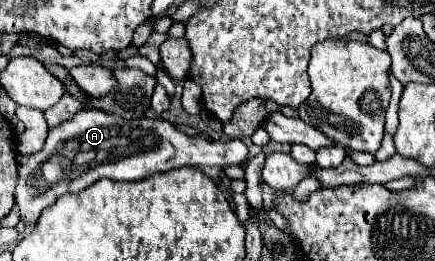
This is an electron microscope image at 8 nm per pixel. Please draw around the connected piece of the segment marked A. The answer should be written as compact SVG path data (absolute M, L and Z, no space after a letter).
M82 109L72 119L62 121L58 127L48 129L48 139L42 151L18 157L18 185L16 185L16 203L20 205L20 215L24 223L36 223L42 209L54 205L58 197L66 193L80 193L82 189L90 187L98 179L106 177L112 181L142 181L154 173L170 171L178 167L226 167L226 165L240 165L246 163L248 149L240 139L226 139L226 141L208 141L204 137L188 137L176 131L164 119L122 119L114 113L104 113L100 109Z

